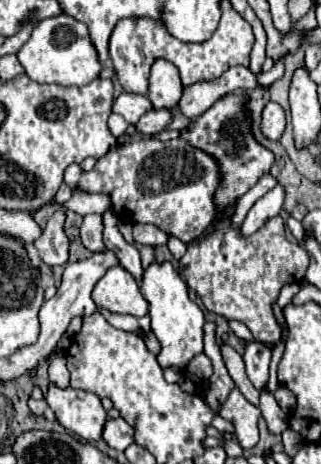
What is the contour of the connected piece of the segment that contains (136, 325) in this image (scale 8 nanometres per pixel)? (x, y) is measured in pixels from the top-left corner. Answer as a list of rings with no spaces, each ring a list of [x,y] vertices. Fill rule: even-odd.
[[[98,306],[98,312],[116,328],[120,330],[128,330],[128,332],[142,332],[146,334],[150,330],[150,318],[144,316],[144,318],[136,318],[136,316],[124,316],[124,314],[114,314],[114,312],[108,312],[104,308]]]

